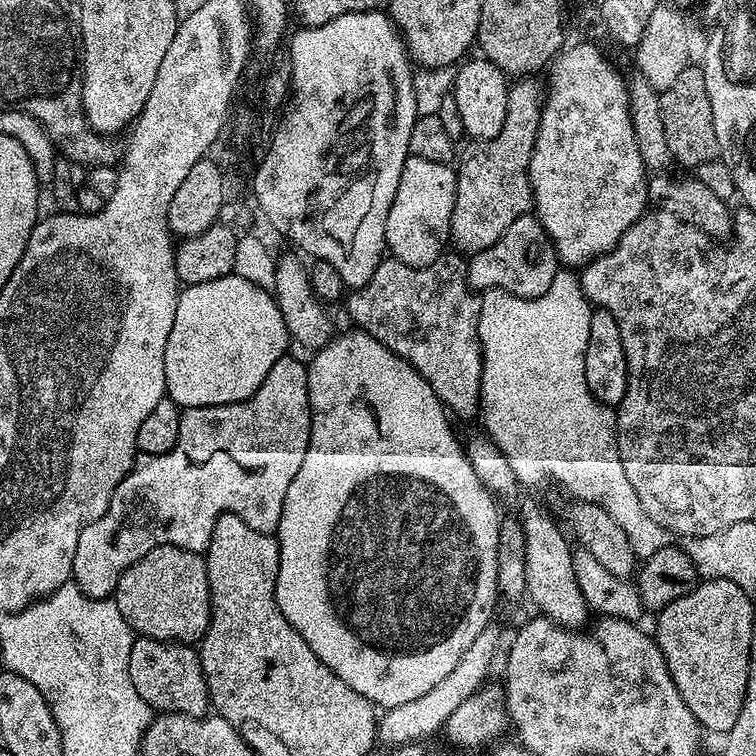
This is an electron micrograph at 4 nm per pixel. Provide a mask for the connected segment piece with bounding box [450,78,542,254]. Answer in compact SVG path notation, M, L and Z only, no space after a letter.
M517 79L509 87L506 122L502 122L502 130L498 130L494 138L472 140L465 148L463 145L460 168L455 169L456 197L450 218L450 240L455 251L461 254L481 252L494 246L494 242L514 226L518 217L529 215L532 183L528 167L542 107L542 84L538 80Z

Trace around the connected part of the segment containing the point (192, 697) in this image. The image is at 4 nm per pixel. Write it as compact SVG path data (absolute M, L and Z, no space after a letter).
M141 636L132 641L128 669L134 690L138 690L148 707L157 713L181 712L187 716L199 717L209 715L208 683L202 670L199 651L195 647Z

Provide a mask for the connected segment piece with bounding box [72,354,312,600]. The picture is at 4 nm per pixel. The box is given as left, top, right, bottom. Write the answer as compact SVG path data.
M285 354L274 362L270 374L254 390L248 400L233 404L215 404L201 408L186 408L180 413L178 442L166 454L137 455L132 469L110 498L110 506L94 522L84 525L78 534L78 550L74 550L72 580L76 587L95 600L109 599L115 593L122 574L150 550L163 544L207 553L214 522L224 512L233 512L254 530L275 533L282 518L286 490L294 482L294 474L306 458L310 442L312 411L308 405L308 369L305 361Z

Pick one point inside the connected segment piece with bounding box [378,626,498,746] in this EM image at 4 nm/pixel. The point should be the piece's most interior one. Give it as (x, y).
(412, 721)

